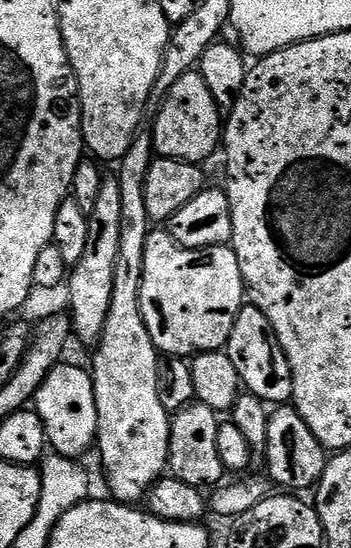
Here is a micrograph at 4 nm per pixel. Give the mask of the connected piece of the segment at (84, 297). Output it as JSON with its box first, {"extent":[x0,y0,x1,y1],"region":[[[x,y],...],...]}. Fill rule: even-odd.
{"extent":[66,174,122,349],"region":[[[105,174],[102,193],[98,193],[98,201],[88,215],[88,224],[86,250],[82,253],[82,261],[70,269],[66,292],[75,338],[80,338],[88,349],[92,349],[99,343],[106,325],[106,313],[110,313],[110,297],[114,297],[114,264],[118,261],[118,244],[122,237],[122,193],[115,174]]]}

